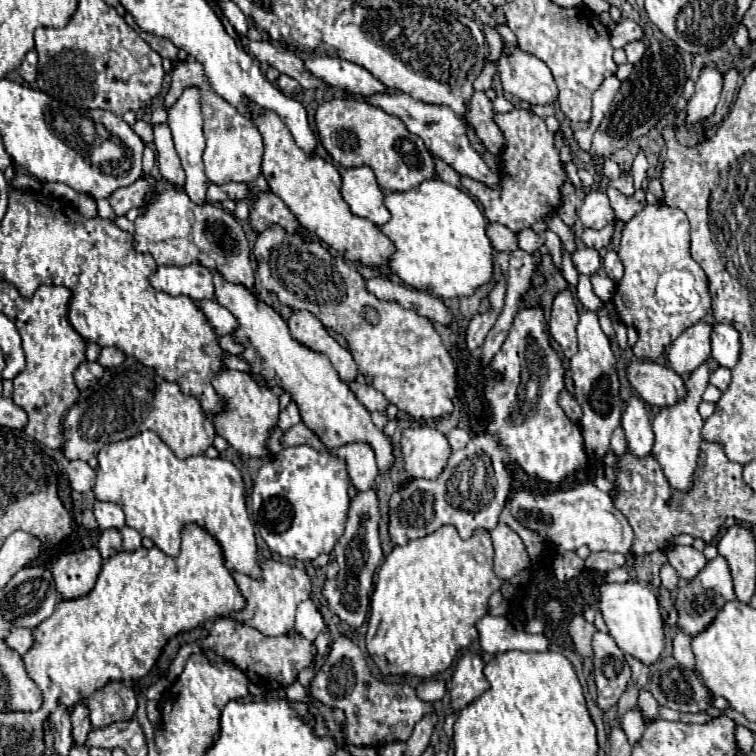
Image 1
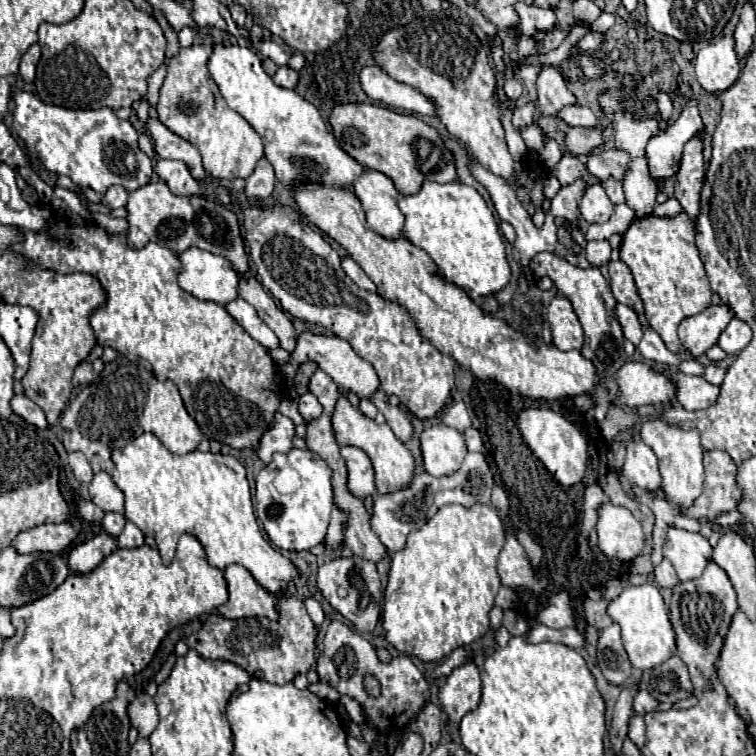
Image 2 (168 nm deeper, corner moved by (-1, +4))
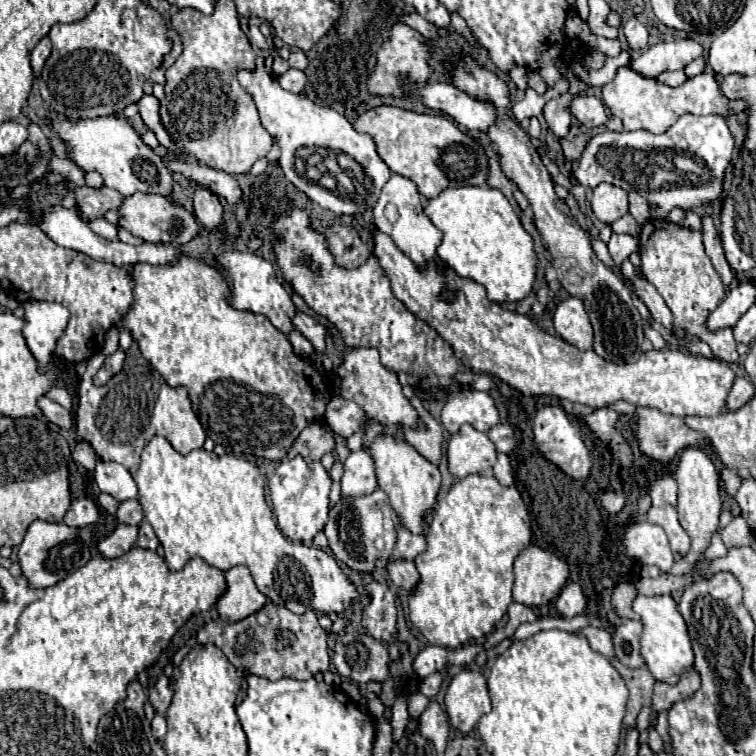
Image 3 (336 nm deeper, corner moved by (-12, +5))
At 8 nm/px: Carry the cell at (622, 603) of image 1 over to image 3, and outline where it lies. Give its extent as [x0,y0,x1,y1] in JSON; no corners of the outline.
[634,596,694,684]

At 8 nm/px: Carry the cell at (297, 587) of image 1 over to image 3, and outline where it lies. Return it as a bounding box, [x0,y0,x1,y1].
[216,566,268,622]

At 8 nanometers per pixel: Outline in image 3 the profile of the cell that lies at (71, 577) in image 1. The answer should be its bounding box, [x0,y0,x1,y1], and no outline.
[98,524,138,558]

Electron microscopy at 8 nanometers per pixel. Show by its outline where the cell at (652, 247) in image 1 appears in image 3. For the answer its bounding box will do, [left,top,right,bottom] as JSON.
[640,220,738,362]

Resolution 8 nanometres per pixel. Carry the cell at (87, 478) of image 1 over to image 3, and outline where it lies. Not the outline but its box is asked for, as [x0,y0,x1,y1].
[74,442,96,470]

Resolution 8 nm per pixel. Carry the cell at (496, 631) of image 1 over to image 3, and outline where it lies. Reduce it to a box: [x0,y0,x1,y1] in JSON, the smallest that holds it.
[580,626,616,658]

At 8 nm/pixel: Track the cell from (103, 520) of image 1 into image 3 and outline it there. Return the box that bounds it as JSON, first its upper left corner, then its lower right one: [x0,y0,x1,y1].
[94,460,138,502]

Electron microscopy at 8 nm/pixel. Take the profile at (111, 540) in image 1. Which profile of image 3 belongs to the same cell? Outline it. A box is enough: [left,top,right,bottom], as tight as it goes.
[116,498,144,526]

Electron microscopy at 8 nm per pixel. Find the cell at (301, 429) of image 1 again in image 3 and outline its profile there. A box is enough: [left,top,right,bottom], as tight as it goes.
[388,560,420,592]

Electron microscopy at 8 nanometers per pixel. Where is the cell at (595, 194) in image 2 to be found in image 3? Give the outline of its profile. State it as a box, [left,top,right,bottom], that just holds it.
[592,182,628,224]

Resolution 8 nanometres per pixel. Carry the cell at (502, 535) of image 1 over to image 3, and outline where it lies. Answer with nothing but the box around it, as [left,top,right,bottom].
[514,546,568,606]

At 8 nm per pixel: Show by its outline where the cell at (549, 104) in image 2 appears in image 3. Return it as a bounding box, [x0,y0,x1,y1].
[570,94,608,128]

